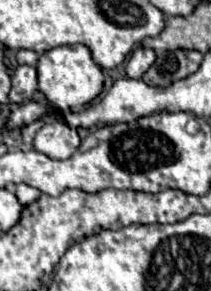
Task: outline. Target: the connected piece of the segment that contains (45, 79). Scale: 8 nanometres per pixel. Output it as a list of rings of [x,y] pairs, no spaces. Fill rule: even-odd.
[[[61,45],[45,51],[37,61],[39,91],[57,109],[77,109],[91,103],[103,89],[103,73],[93,63],[91,51],[85,45]]]

